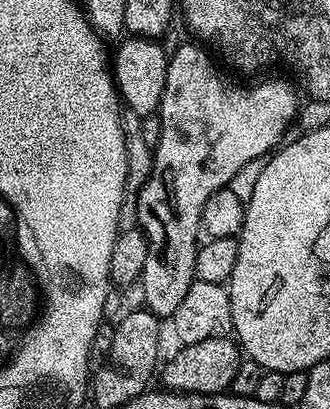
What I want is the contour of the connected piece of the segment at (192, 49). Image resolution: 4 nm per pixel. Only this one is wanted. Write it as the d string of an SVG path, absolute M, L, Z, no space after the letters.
M181 42L176 51L168 56L166 89L162 89L158 112L162 133L152 152L152 172L136 198L136 221L148 243L138 288L144 294L143 306L158 317L171 317L178 305L182 305L186 289L190 289L196 279L196 248L202 239L200 222L206 201L210 201L210 196L218 193L218 189L229 186L234 173L238 173L242 165L264 159L273 149L279 148L285 138L284 130L291 125L300 107L295 89L280 79L252 83L249 87L231 83L204 52L207 50L199 42L191 42Z

